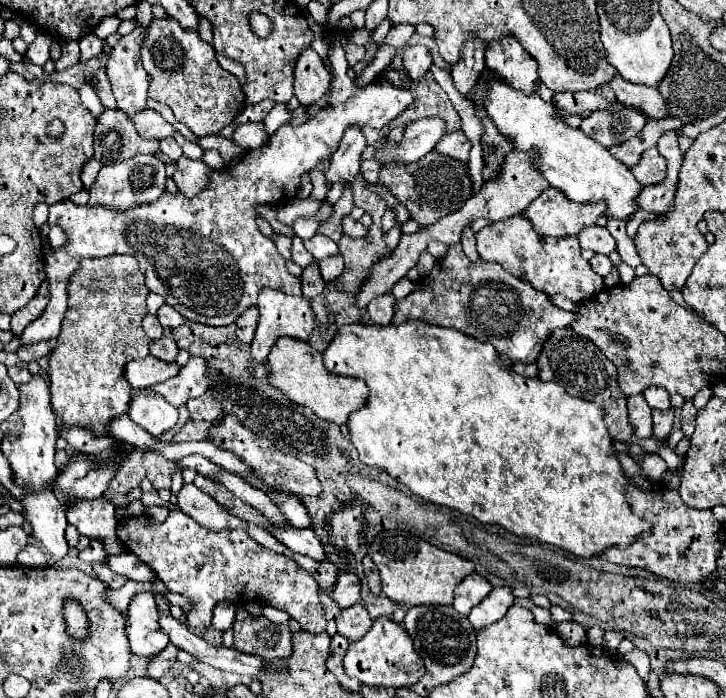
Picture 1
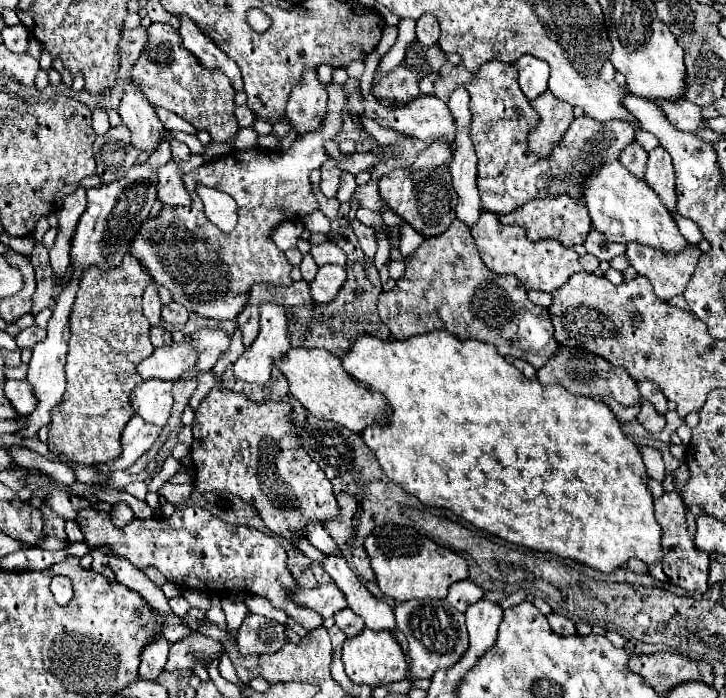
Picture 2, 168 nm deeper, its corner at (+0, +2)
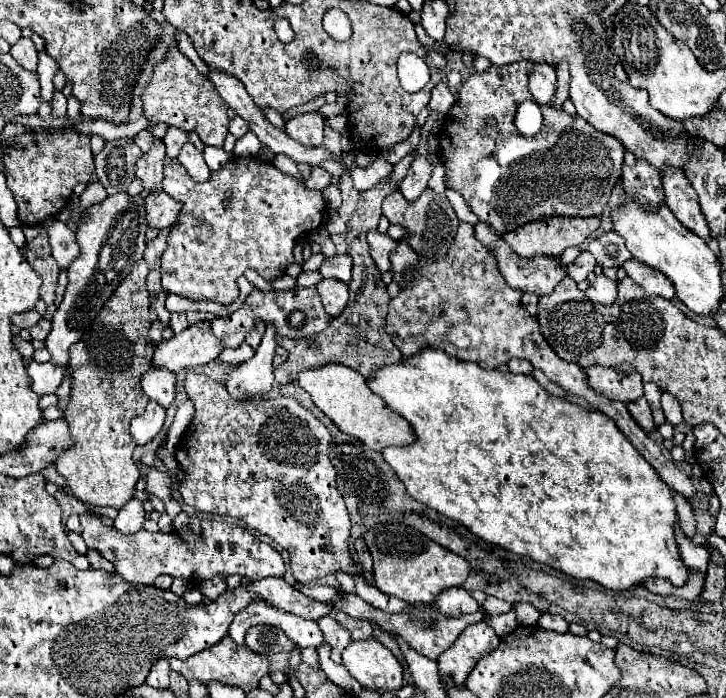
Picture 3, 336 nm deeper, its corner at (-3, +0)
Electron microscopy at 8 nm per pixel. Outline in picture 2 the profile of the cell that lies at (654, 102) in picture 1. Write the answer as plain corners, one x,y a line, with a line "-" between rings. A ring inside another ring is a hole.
655,101
659,109
663,109
665,117
671,119
671,125
675,125
681,131
695,131
699,129
699,123
703,121
701,117
701,107
693,105
691,101

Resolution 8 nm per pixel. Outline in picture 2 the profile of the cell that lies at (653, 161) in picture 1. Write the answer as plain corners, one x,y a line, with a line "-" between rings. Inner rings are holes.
663,147
649,151
645,181
661,197
669,211
675,211
675,171
669,153

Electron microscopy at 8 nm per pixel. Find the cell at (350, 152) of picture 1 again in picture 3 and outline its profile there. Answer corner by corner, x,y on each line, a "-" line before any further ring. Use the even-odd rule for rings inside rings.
314,167
310,171
310,177
304,179
304,185
308,189
320,189
322,191
322,189
326,189
330,185
330,173
324,171
324,169
320,169
320,167

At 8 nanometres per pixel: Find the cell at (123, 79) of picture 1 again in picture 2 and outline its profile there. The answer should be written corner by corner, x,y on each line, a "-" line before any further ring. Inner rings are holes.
125,79
125,89
117,111
121,121
129,127
131,143
135,147
153,149
159,143
159,131
163,129
163,123
159,121
155,107
147,101
147,97
143,97
143,91
133,79

